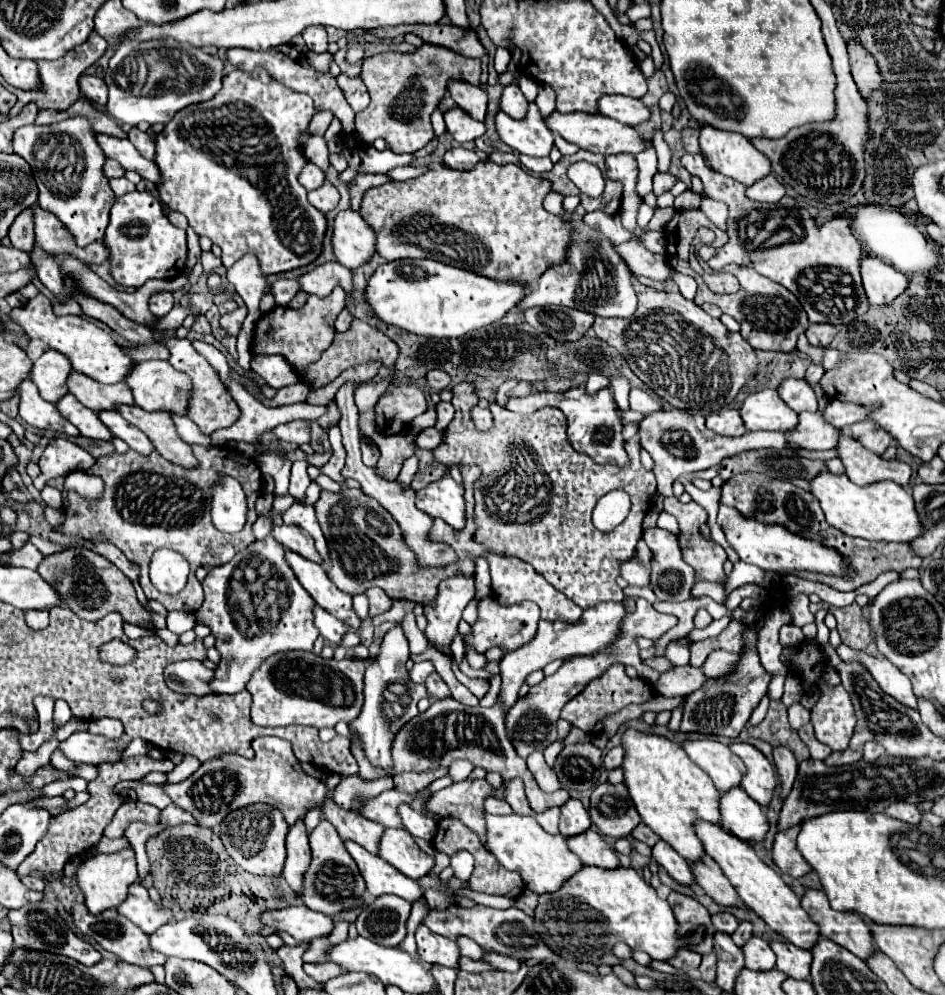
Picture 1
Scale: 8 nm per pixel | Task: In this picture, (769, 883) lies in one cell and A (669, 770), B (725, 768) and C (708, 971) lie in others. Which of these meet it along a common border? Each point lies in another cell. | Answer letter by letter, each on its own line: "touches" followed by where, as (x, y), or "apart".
A: touches (697, 835)
B: apart
C: apart

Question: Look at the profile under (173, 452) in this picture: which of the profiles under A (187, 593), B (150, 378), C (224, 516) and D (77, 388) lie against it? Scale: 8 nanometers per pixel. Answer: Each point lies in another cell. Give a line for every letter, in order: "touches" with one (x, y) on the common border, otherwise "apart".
A: touches (176, 462)
B: touches (150, 410)
C: apart
D: touches (123, 403)

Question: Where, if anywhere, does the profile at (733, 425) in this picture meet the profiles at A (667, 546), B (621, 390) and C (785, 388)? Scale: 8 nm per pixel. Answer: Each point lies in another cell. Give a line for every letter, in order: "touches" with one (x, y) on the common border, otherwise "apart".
A: apart
B: apart
C: apart

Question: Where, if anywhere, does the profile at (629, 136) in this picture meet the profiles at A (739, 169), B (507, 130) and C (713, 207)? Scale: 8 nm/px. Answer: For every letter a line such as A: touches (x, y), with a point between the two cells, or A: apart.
A: apart
B: touches (547, 126)
C: apart

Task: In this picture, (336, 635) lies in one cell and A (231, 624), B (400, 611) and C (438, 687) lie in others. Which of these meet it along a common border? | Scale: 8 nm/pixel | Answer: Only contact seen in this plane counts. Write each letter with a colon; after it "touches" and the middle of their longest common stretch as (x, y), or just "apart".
A: touches (313, 621)
B: apart
C: apart

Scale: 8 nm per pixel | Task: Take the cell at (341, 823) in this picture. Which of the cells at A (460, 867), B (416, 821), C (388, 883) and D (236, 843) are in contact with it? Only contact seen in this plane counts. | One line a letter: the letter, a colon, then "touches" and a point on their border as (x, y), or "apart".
A: apart
B: apart
C: touches (360, 845)
D: apart

